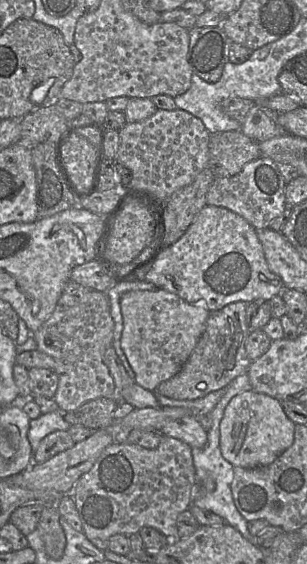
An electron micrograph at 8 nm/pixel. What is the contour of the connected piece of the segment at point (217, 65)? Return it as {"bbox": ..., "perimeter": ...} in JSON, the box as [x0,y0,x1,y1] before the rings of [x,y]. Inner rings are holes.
{"bbox":[188,26,229,83],"perimeter":[[[221,26],[196,27],[188,31],[188,62],[193,74],[208,83],[217,82],[229,61],[229,38]]]}

